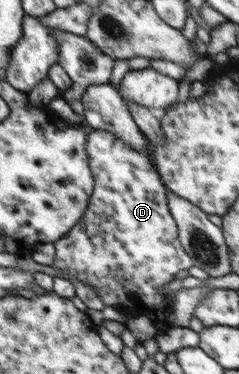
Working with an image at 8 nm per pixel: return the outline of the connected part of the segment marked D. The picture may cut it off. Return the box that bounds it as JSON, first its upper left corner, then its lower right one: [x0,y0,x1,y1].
[48,129,194,328]

